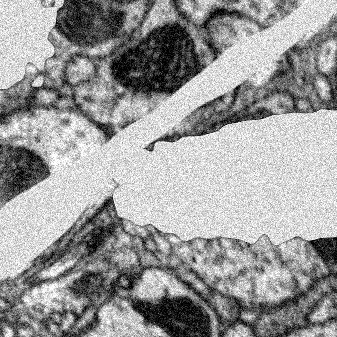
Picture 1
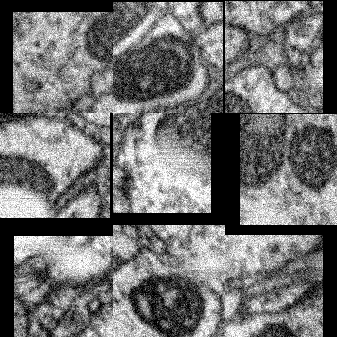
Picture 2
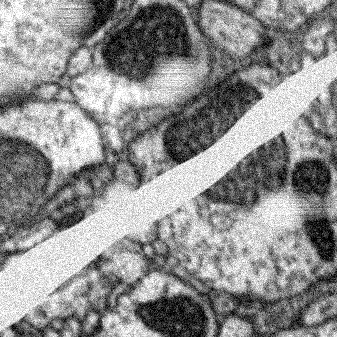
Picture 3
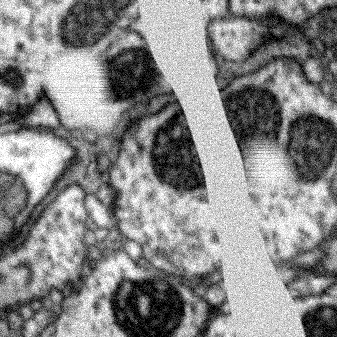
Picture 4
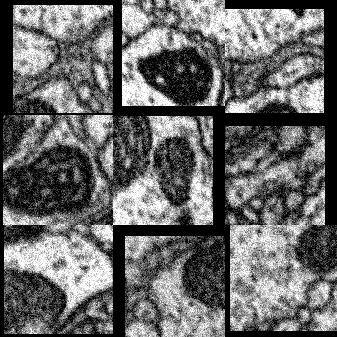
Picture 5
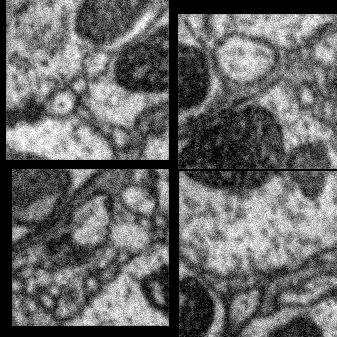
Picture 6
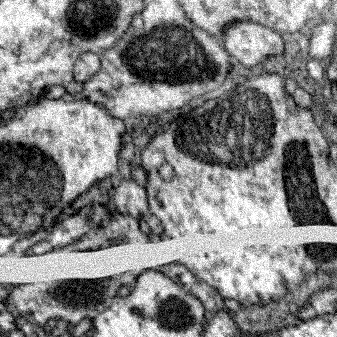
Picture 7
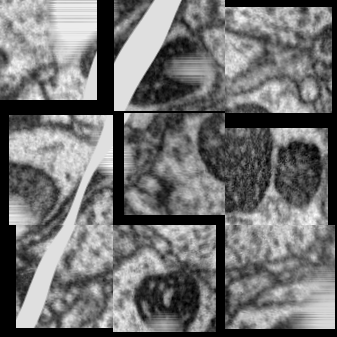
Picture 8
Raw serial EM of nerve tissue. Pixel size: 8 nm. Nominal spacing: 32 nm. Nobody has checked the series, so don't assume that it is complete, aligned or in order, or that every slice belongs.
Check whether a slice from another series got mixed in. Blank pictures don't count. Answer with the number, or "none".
none

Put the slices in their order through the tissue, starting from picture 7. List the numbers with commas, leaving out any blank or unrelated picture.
7, 1, 3, 5, 6, 2, 8, 4

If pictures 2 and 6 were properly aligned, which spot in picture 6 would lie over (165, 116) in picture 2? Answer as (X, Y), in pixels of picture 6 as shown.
(188, 141)

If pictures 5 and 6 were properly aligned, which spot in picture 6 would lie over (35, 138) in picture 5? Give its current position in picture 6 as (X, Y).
(151, 15)

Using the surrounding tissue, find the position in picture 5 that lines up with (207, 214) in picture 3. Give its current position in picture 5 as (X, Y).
(209, 319)

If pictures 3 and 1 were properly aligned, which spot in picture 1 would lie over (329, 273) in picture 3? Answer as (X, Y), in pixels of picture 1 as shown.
(330, 267)

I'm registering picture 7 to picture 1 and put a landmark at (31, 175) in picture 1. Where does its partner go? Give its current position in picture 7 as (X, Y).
(48, 185)

